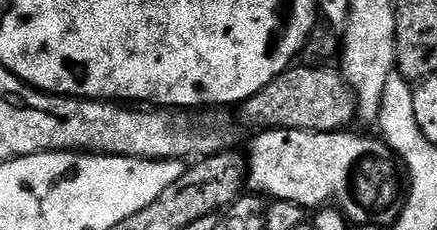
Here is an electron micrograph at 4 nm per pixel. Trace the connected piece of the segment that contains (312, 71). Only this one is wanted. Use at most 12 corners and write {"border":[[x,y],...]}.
{"border":[[295,65],[245,102],[254,129],[340,132],[357,103],[332,66]]}

